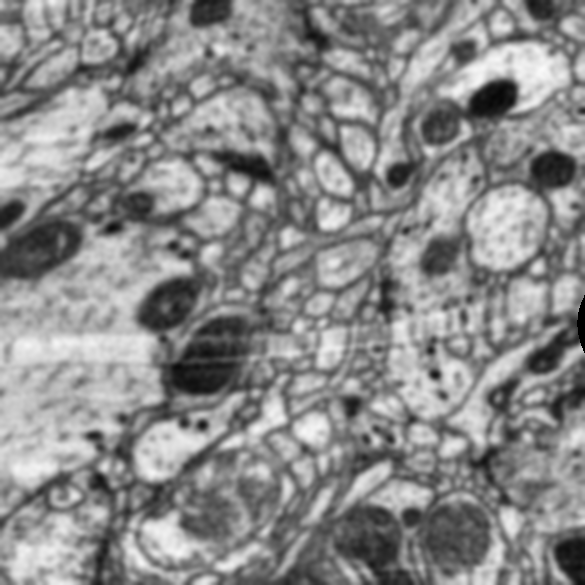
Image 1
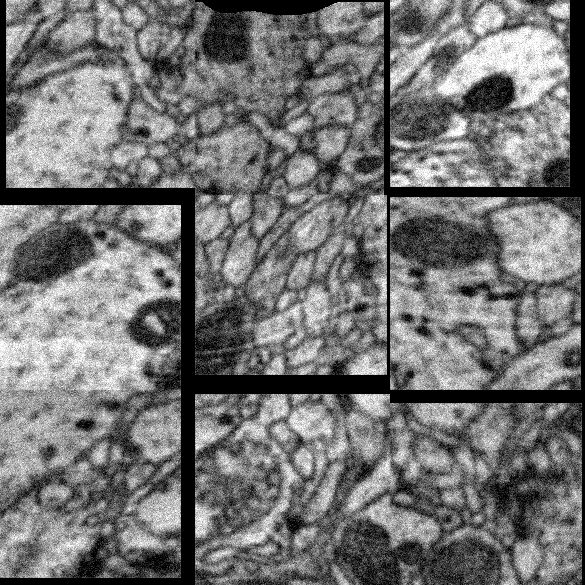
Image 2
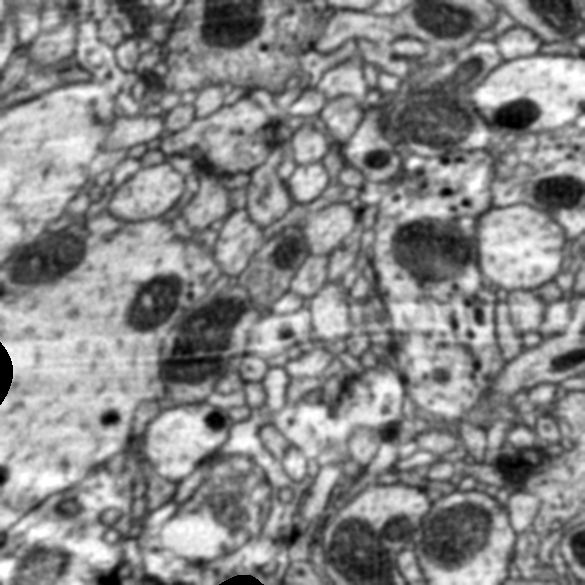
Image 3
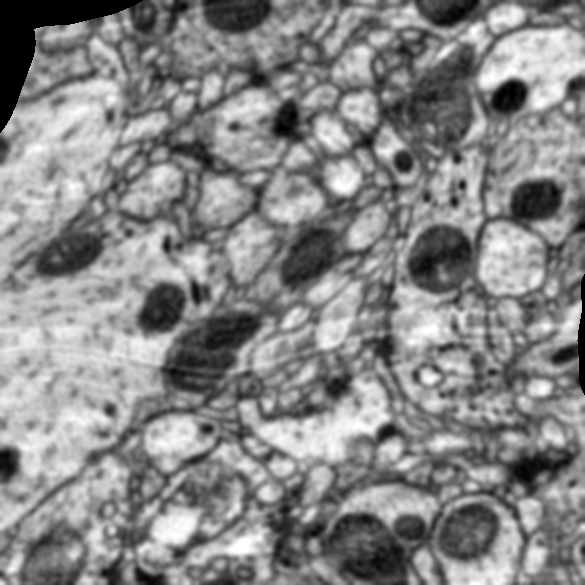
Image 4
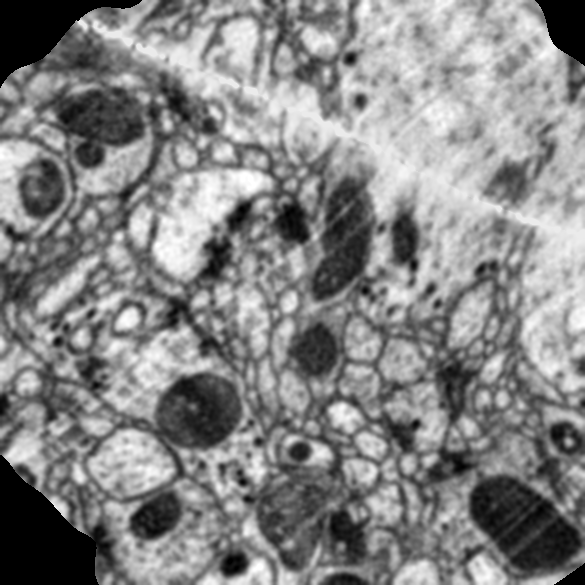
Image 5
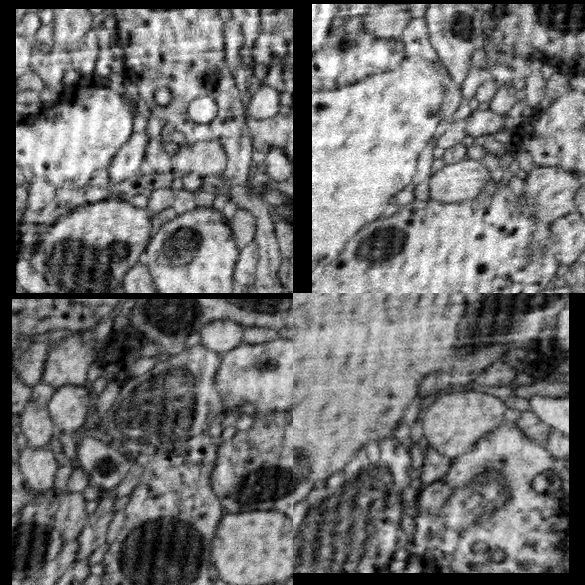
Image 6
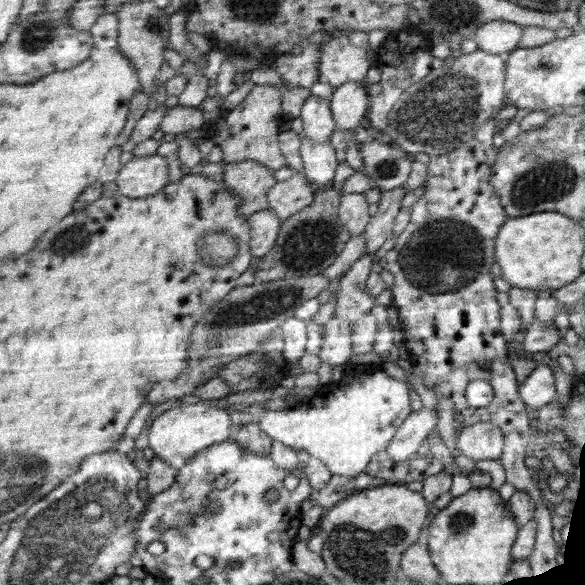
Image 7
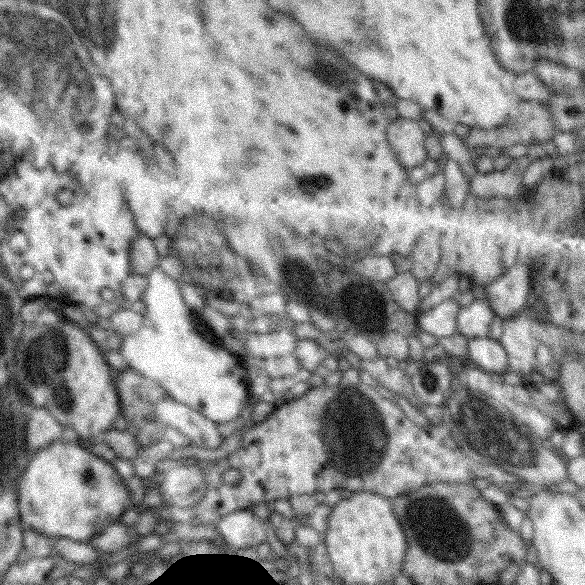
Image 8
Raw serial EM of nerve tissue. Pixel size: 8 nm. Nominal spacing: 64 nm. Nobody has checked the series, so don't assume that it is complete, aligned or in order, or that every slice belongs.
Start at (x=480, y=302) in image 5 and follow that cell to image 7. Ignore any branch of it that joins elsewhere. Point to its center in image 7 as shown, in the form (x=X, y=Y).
(x=140, y=177)

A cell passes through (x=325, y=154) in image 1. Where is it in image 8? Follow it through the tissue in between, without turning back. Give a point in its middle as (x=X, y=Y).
(x=476, y=321)

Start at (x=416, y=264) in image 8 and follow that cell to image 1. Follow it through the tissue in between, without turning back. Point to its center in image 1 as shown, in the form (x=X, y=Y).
(x=220, y=213)

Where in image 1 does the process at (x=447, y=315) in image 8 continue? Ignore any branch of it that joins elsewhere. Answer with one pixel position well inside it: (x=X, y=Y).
(x=329, y=215)

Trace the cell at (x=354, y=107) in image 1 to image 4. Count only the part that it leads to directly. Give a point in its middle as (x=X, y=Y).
(x=354, y=70)

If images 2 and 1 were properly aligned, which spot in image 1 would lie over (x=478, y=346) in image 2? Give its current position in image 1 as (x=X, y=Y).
(x=463, y=358)

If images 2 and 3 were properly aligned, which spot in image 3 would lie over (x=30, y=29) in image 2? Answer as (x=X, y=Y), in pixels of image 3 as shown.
(x=3, y=57)

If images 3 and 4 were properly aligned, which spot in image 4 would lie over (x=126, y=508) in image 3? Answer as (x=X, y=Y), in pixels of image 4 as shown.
(x=122, y=501)

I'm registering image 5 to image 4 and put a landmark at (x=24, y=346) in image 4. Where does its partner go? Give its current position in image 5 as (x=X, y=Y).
(x=481, y=72)

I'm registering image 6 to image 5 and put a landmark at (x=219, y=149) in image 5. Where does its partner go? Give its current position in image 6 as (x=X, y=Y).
(x=562, y=452)

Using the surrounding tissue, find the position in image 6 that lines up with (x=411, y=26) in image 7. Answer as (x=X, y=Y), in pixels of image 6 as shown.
(x=130, y=325)

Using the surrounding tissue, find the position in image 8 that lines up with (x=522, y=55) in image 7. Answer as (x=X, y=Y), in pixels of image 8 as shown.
(x=574, y=498)

